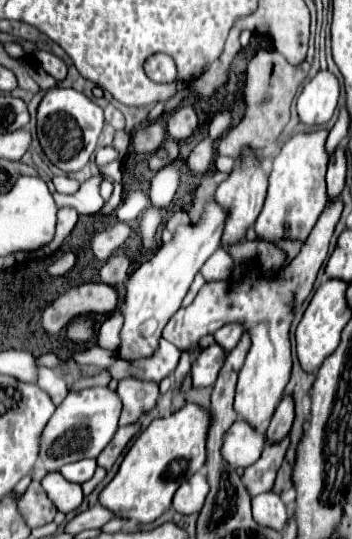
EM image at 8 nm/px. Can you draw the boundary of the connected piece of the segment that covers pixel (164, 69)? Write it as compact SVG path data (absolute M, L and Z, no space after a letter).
M154 53L144 61L146 75L156 81L156 83L174 83L178 73L176 73L176 63L172 57L164 53Z

